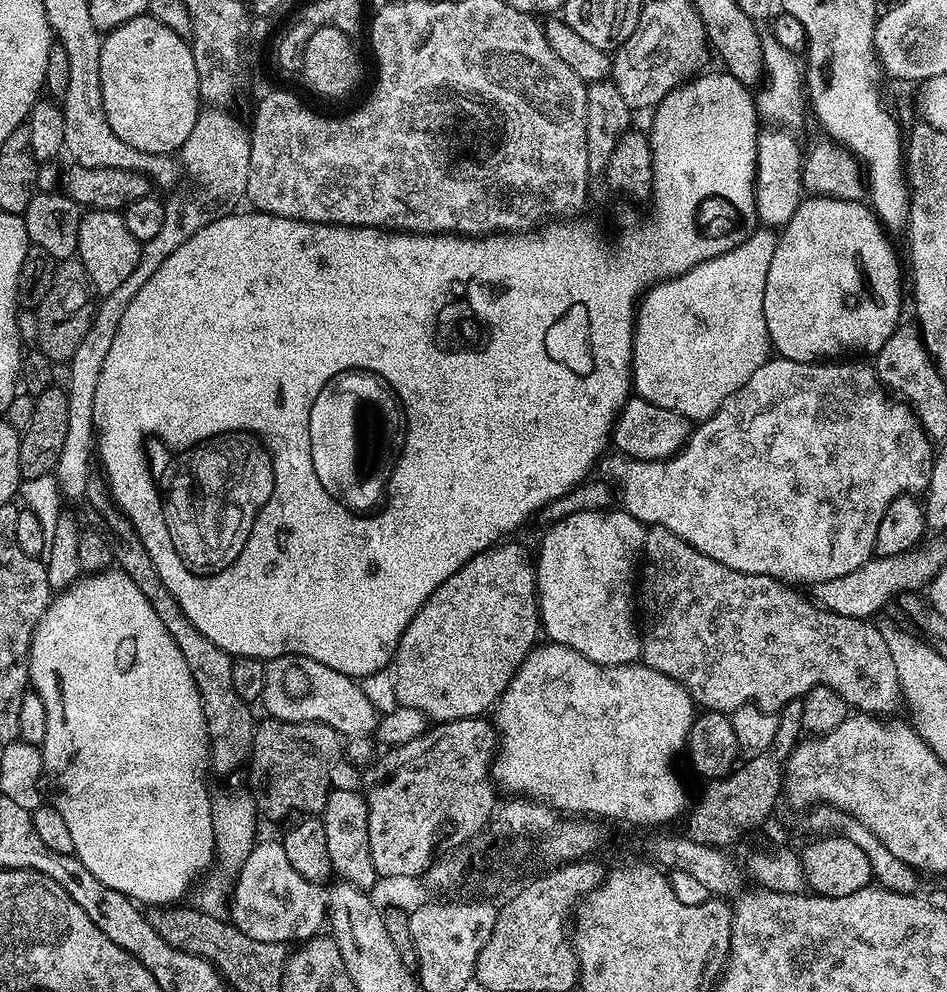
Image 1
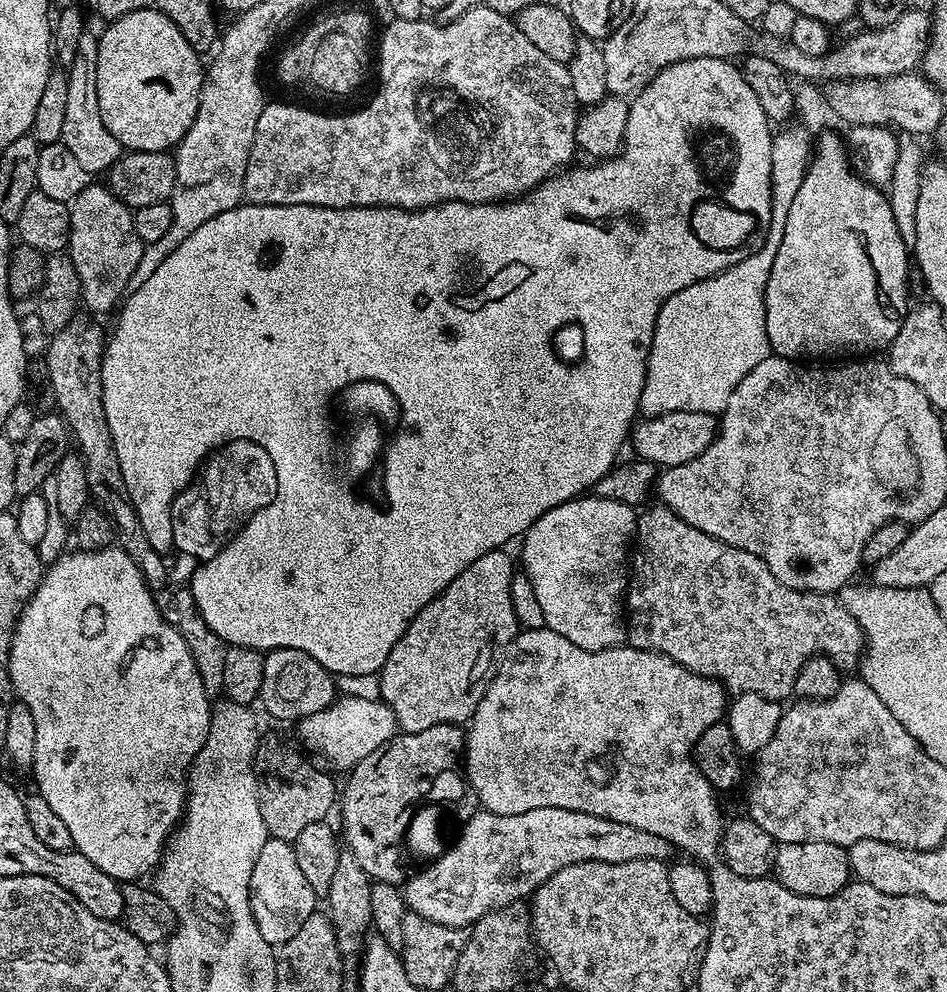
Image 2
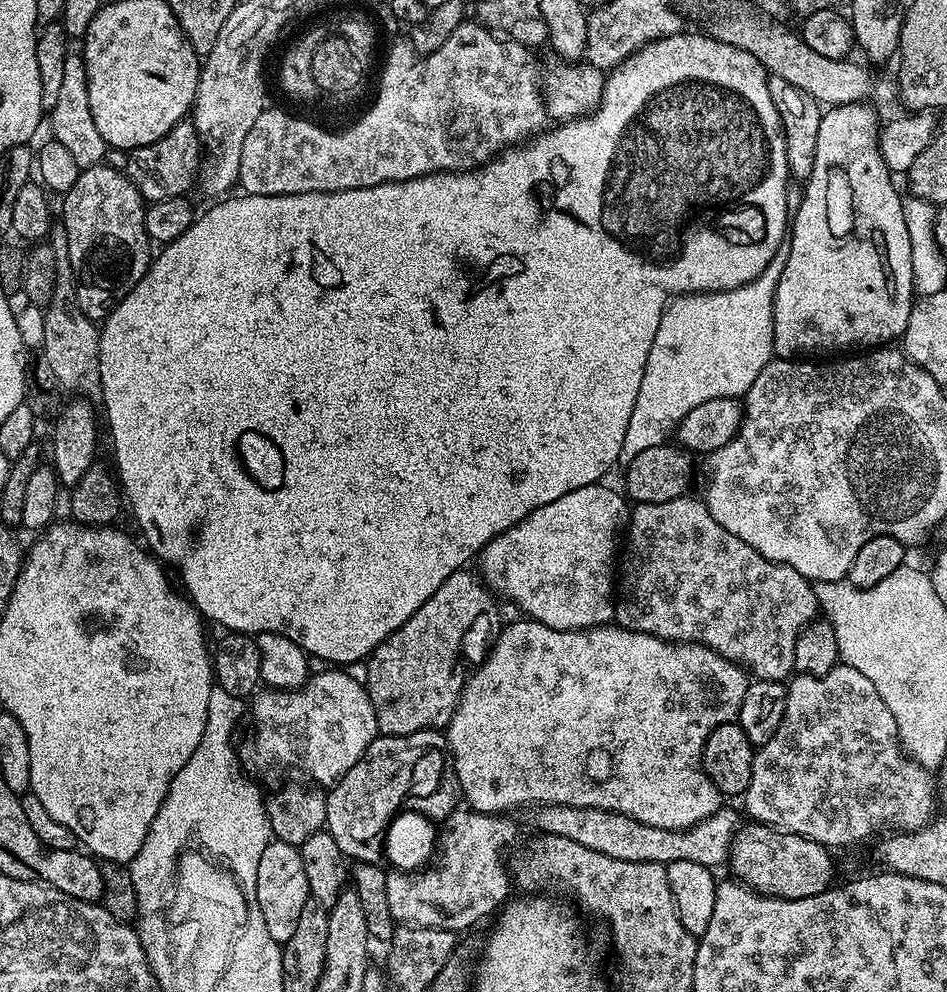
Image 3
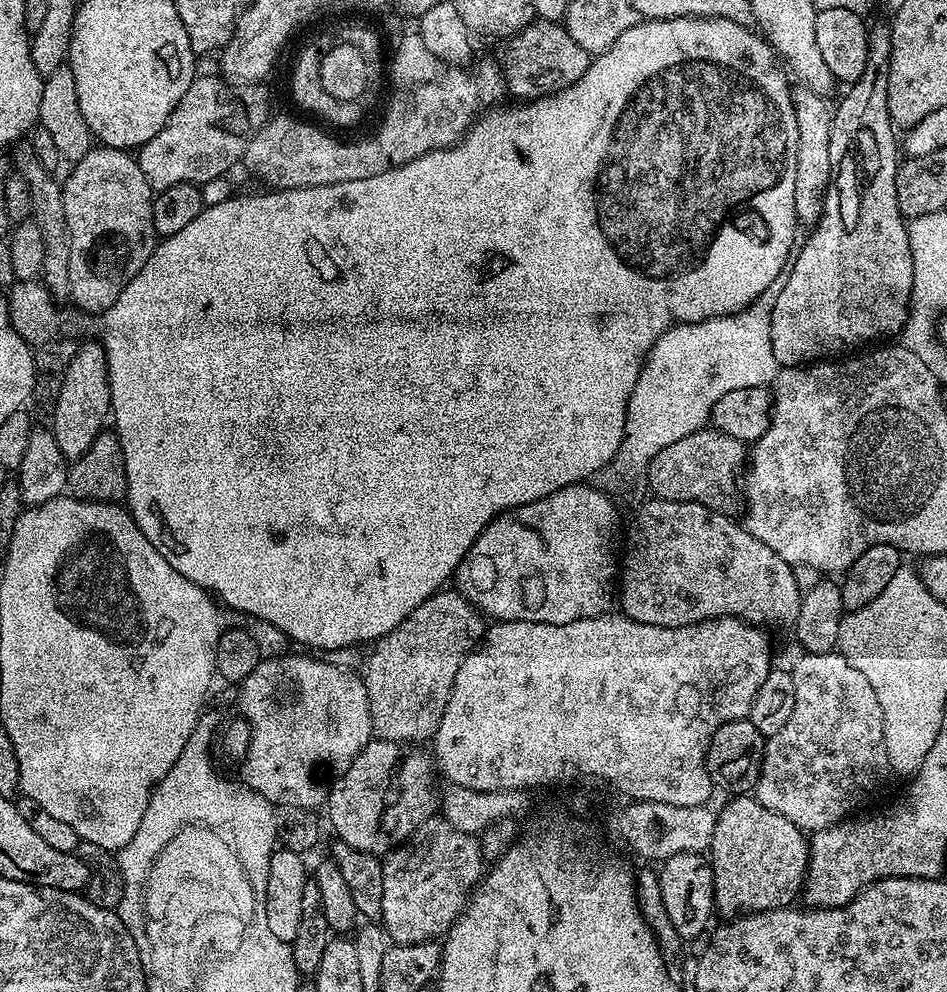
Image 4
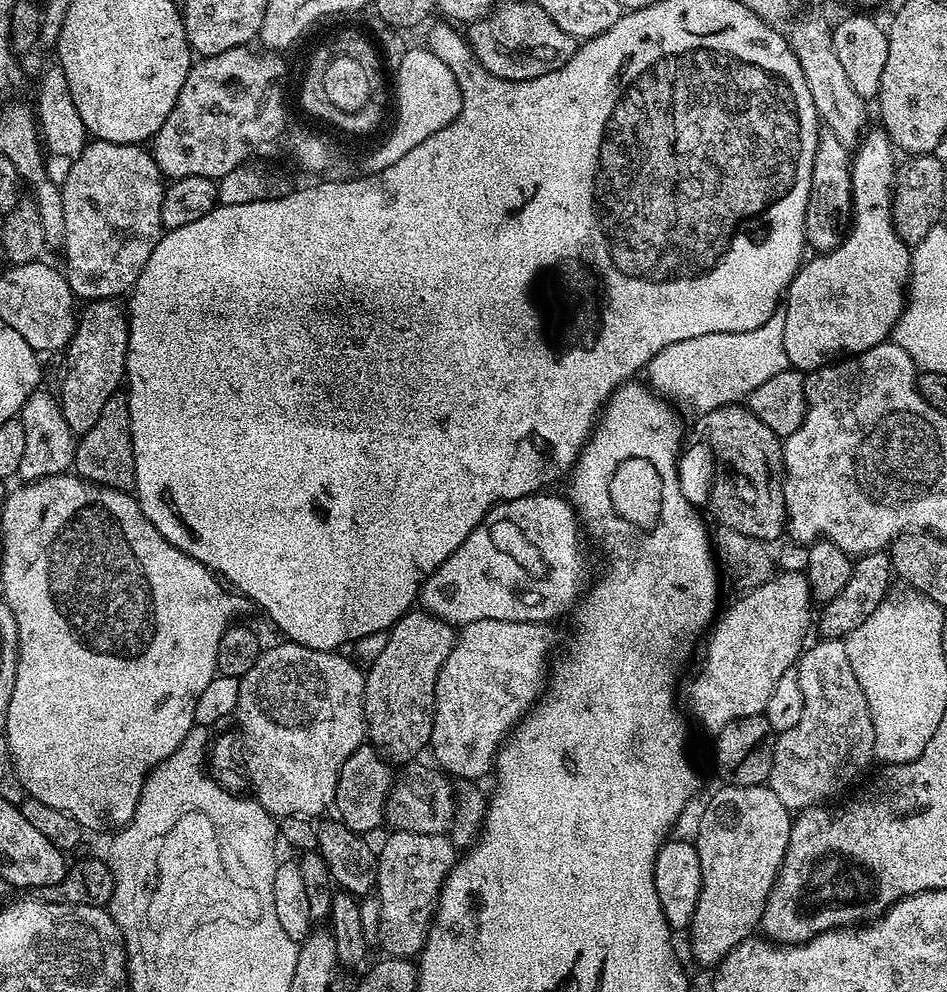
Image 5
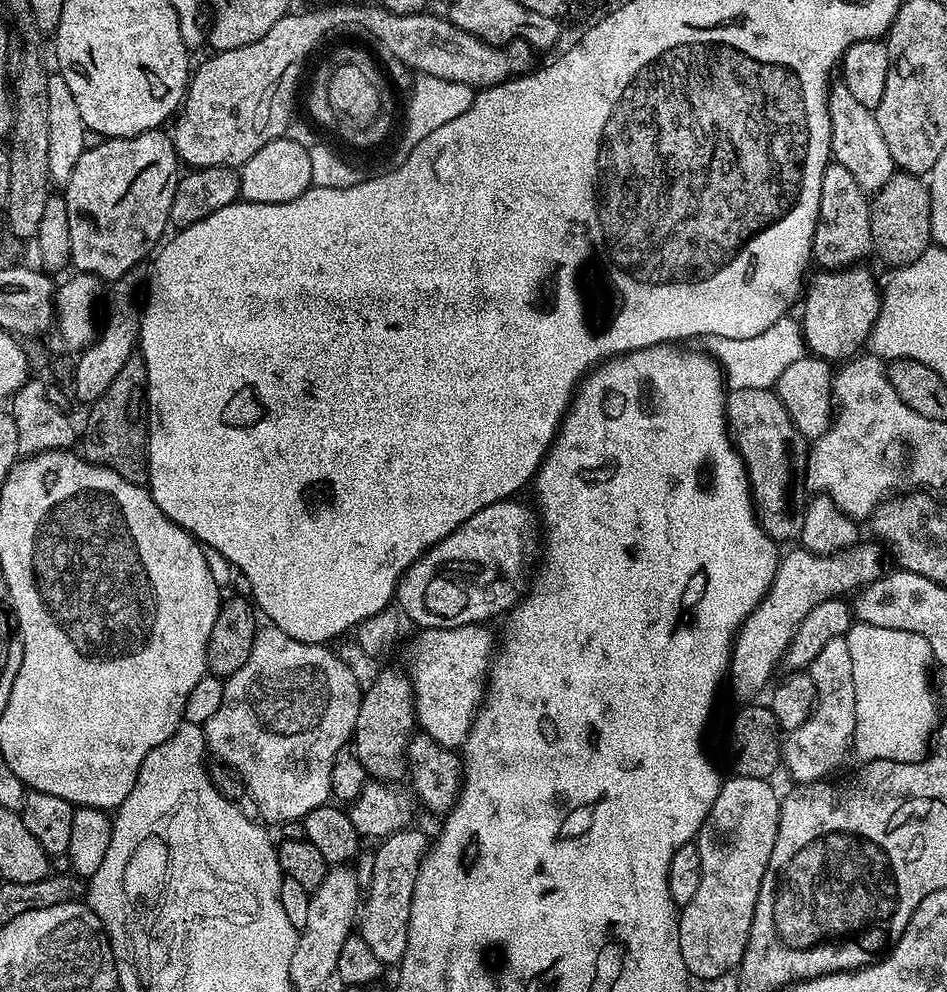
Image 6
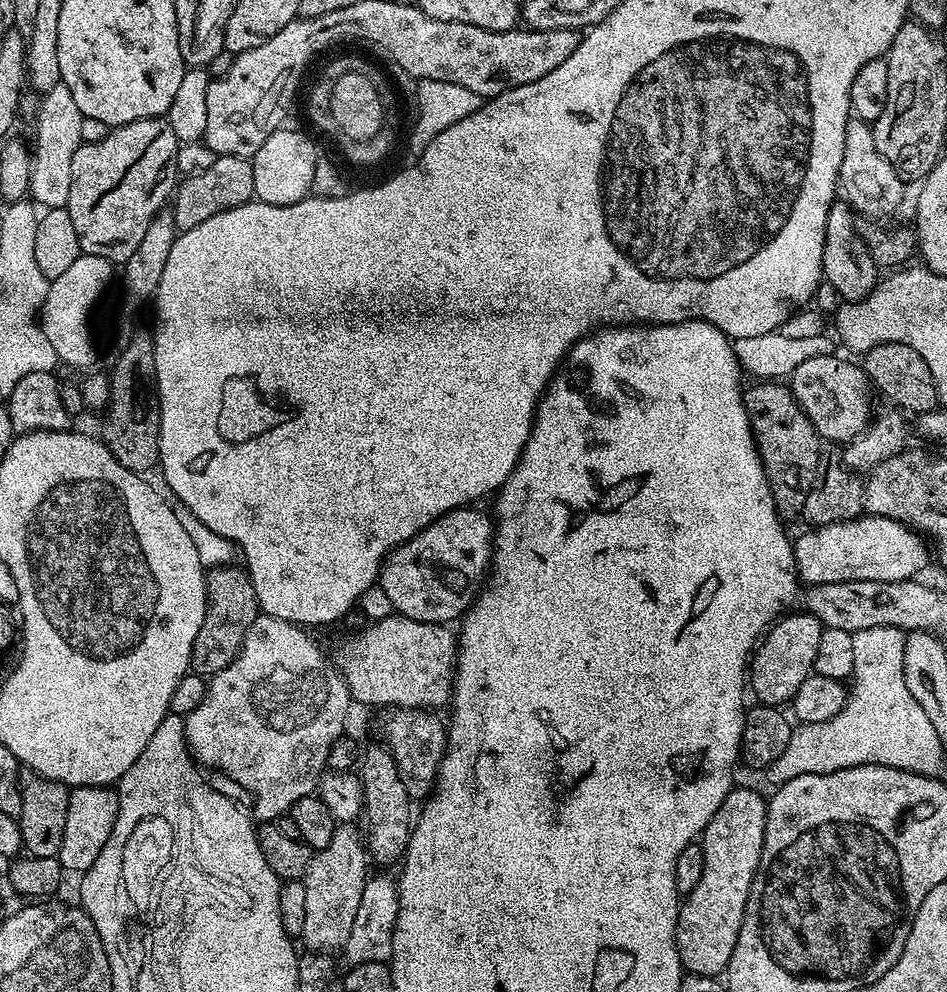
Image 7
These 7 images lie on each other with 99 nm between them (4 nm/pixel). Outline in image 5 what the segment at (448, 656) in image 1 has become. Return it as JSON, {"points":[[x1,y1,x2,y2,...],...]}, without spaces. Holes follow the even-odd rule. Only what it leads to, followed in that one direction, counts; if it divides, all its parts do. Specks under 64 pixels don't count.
{"points":[[412,610,400,617,395,624,392,625,387,633,384,645,380,648,380,653,372,660,372,665,366,668,364,678,364,722,366,725,366,736,373,748,379,750,389,761,408,760,412,762,417,759,416,752,420,752,429,747,432,738,432,719,434,718,434,706,436,705,436,683,438,682,438,674,442,670,442,662,446,662,446,658,450,654,450,650,456,644,457,633,454,631,453,625,448,624,444,620,439,620,437,616,432,616,423,610]]}

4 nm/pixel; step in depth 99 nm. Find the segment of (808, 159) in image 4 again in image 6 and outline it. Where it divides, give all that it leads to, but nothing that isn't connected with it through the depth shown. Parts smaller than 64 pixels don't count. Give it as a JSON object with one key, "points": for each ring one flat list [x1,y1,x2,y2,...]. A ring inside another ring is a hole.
{"points":[[832,162,822,174,822,198,818,202,818,218,814,226,814,238,812,239,812,260,820,263,819,267,824,270,835,270,837,268,851,268,864,262,869,255,873,255,872,235,870,234,870,207,869,197,854,182,850,170,846,166]]}

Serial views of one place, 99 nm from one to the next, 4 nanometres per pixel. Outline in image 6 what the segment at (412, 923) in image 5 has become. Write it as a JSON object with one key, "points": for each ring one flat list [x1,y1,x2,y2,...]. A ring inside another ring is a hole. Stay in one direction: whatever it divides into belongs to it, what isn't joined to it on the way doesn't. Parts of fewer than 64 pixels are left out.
{"points":[[403,830,379,841,374,858,374,872,366,895,362,900,362,911,358,916,358,935,366,938,366,946,385,966,399,965,402,954,406,954,406,934,410,926,410,904,414,898,414,884,424,861,424,853,430,847,429,837,420,832]]}

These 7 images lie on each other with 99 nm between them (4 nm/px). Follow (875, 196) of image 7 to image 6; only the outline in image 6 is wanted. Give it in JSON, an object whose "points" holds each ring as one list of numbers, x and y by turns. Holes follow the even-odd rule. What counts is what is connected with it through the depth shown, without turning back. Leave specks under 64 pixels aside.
{"points":[[836,82,828,89,828,113,830,114,830,142,835,163,846,166,854,182,865,194,875,194,885,187,884,184,893,179,897,171,894,158,890,158,890,150,886,146,886,138,882,138,882,130,878,130,876,113,871,108,862,106,846,90,842,82]]}

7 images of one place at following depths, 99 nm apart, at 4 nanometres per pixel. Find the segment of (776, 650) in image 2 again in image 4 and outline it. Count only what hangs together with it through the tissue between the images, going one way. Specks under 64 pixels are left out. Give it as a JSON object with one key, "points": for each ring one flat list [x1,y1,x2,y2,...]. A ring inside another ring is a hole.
{"points":[[649,499,649,504,644,504,636,512,636,517,632,520,632,525,628,528,628,545,622,548,622,567,618,572,618,608,623,615,634,622,642,622,650,626,662,626,663,628,681,628,691,624,701,624,704,620,717,620,719,616,737,616,739,620,745,620,747,624,757,626,769,626,768,624,784,624,795,621,800,609,800,598,802,588,796,585,797,573,793,565,787,564,766,542,758,542,744,529,743,523,736,524,731,519,731,515,715,512,712,508,702,506,698,502,674,502,673,500]]}

